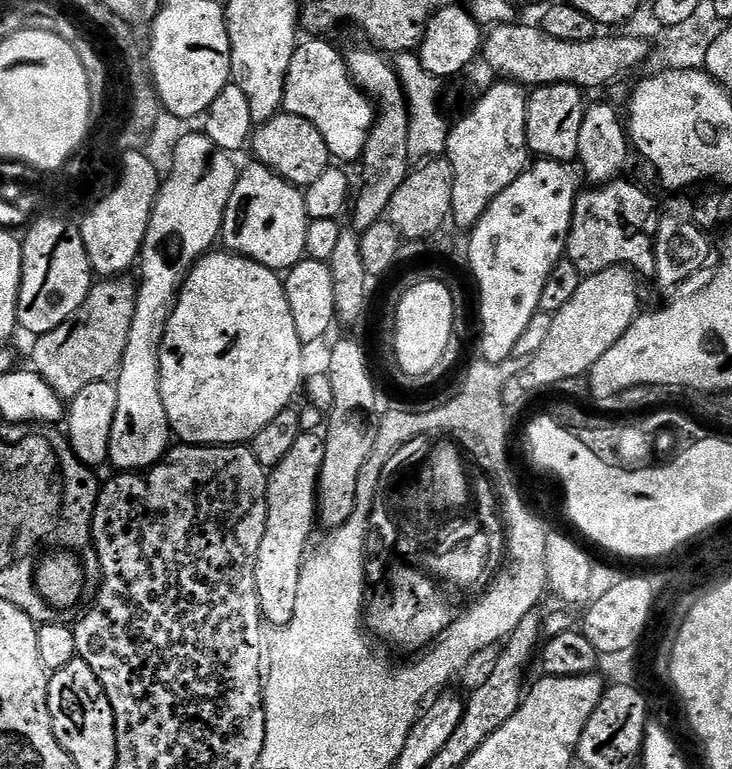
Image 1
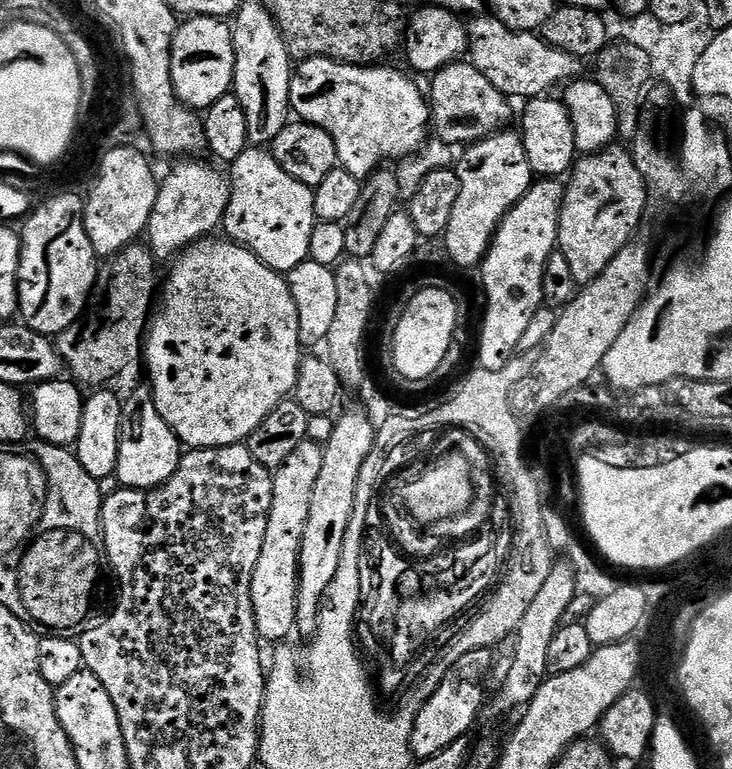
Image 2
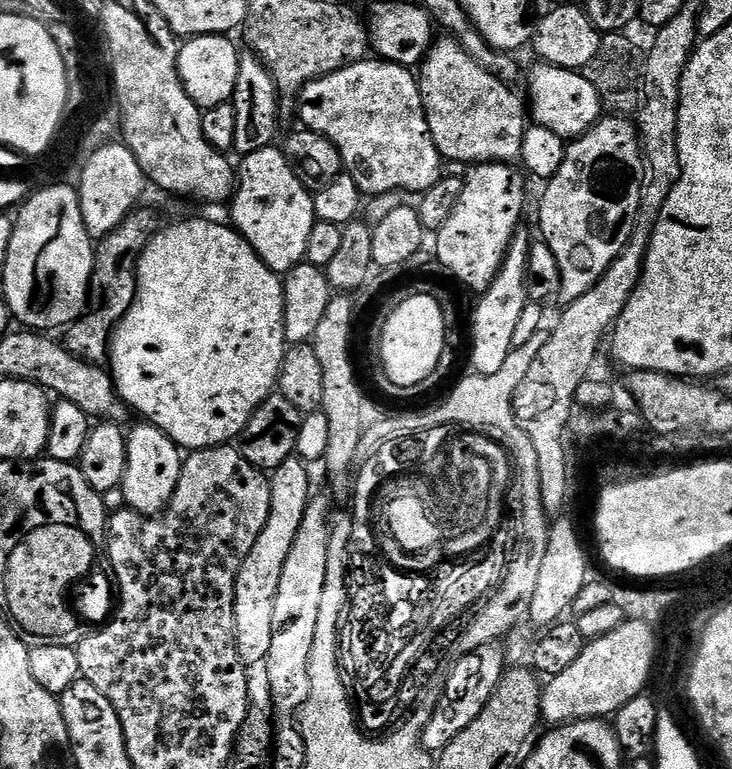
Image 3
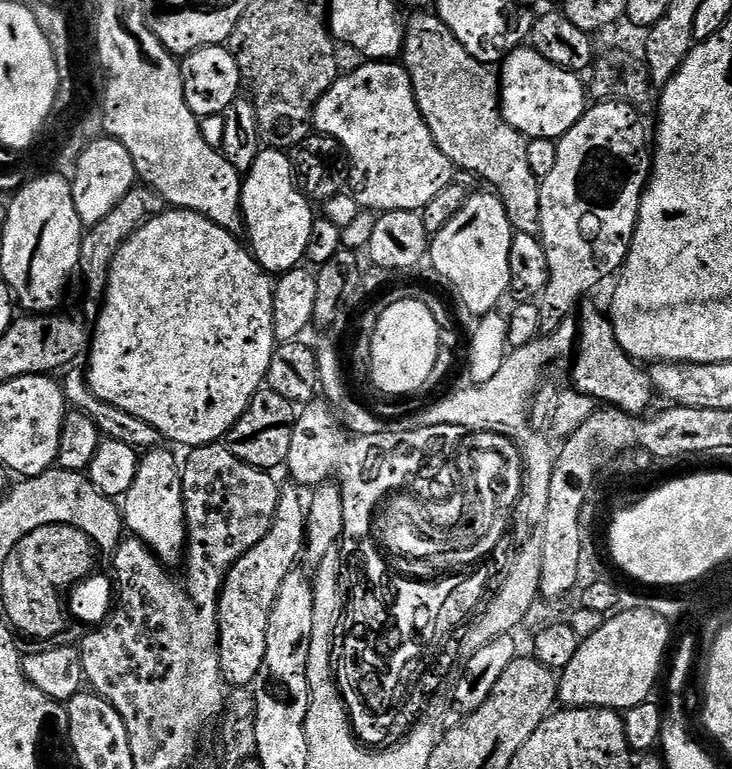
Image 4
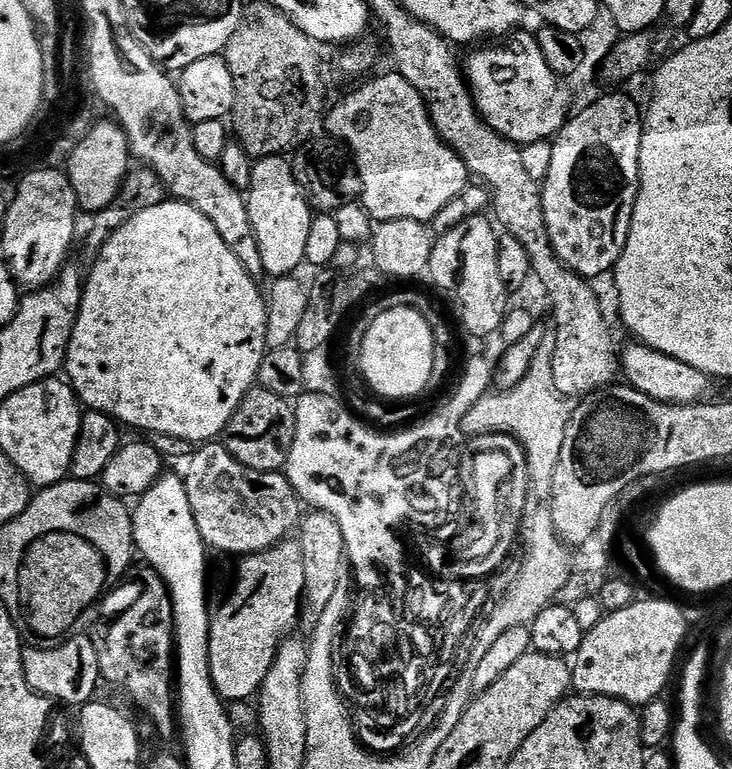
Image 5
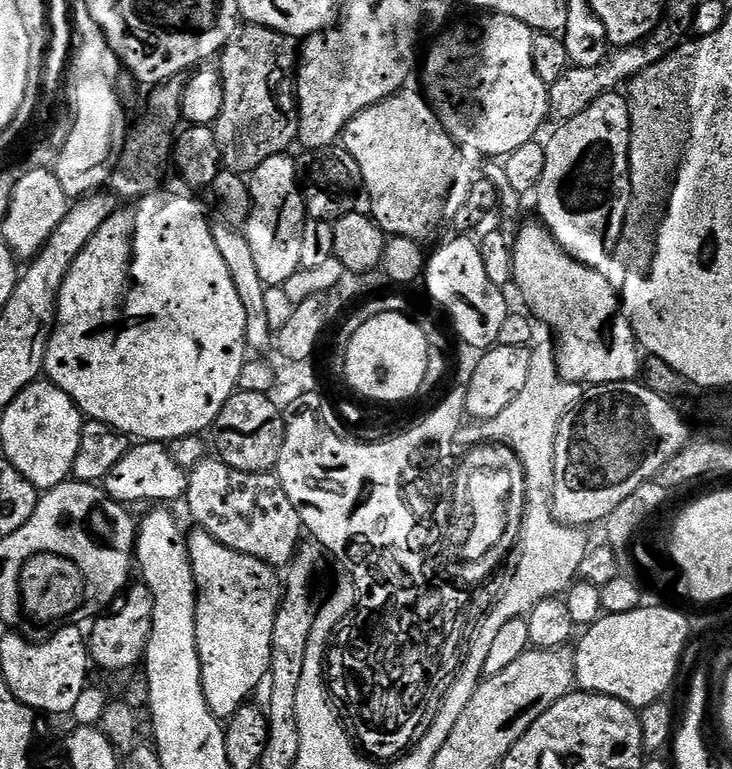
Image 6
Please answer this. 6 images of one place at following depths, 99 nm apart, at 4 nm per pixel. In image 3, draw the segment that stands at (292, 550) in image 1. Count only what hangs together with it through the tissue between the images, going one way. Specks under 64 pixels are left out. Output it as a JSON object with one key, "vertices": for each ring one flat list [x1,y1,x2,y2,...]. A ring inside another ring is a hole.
{"vertices":[[293,454,286,462,282,462,282,466,278,466,270,473,270,514,266,518,266,526,262,526,262,534,258,534,258,542,254,542,254,550,250,550,250,554,242,562,236,579,234,594,236,645,238,654,248,666,263,665,270,654,274,598,278,594,282,566,286,566,290,546,294,546,298,526,302,526,306,506,314,495,308,469,309,465,300,456]]}

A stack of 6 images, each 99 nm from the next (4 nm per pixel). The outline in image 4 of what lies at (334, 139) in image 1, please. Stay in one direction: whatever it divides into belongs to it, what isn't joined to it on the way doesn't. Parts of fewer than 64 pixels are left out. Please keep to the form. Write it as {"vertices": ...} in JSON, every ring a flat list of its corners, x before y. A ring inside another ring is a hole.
{"vertices":[[364,62,361,68,352,73,341,75,322,94,312,114,315,131,321,136,333,136,344,151,348,153,349,161,354,165,354,172,364,179,364,189,358,192,360,207,371,210,377,214,410,210,420,212,442,190,453,183,454,165,448,160,446,154,435,144,431,136,418,102,412,89,411,78,403,63,400,62]]}

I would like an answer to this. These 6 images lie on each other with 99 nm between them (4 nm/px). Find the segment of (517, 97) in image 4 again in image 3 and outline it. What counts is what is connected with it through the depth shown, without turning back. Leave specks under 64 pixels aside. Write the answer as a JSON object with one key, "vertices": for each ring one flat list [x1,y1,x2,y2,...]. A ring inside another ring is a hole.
{"vertices":[[537,63,532,77,528,80,527,103,530,116,535,123,554,130,565,140,571,142,588,132,602,115,602,103,598,90,584,77,583,71,571,68,559,68,553,64]]}

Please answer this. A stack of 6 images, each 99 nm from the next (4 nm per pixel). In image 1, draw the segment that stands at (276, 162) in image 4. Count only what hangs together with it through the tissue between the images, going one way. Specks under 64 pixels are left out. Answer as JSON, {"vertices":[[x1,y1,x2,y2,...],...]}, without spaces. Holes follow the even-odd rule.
{"vertices":[[252,162,245,172,243,169,237,175,236,185,230,194,230,202,224,215,222,244,227,251,237,256,245,256,246,259,258,262,262,266,273,270,287,270,305,259,308,221,303,191,288,180,283,180,277,172,271,172,264,164]]}

